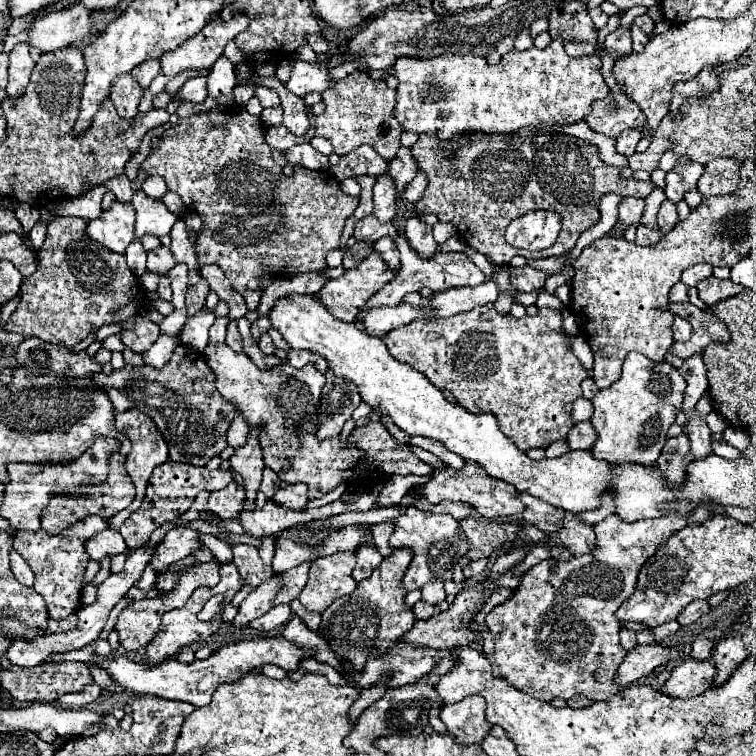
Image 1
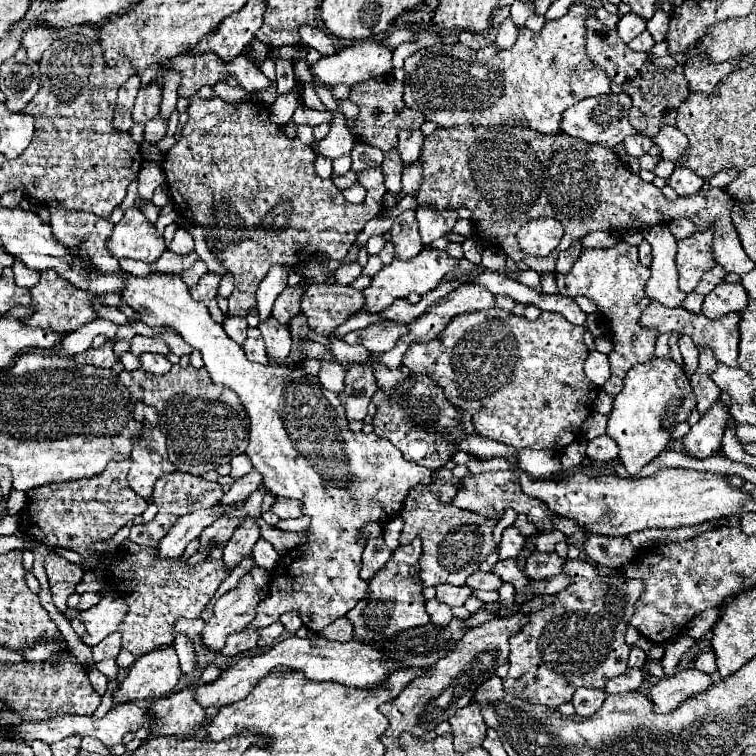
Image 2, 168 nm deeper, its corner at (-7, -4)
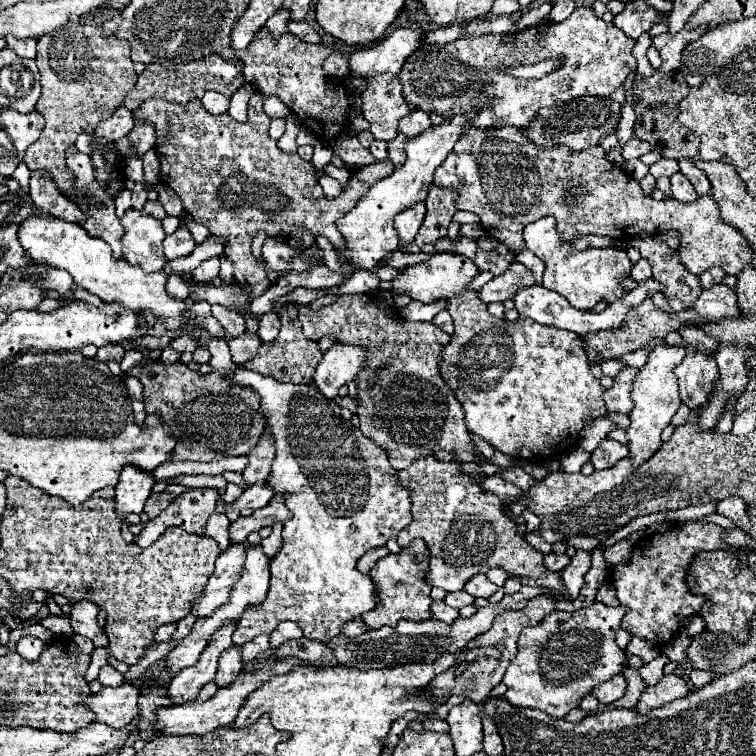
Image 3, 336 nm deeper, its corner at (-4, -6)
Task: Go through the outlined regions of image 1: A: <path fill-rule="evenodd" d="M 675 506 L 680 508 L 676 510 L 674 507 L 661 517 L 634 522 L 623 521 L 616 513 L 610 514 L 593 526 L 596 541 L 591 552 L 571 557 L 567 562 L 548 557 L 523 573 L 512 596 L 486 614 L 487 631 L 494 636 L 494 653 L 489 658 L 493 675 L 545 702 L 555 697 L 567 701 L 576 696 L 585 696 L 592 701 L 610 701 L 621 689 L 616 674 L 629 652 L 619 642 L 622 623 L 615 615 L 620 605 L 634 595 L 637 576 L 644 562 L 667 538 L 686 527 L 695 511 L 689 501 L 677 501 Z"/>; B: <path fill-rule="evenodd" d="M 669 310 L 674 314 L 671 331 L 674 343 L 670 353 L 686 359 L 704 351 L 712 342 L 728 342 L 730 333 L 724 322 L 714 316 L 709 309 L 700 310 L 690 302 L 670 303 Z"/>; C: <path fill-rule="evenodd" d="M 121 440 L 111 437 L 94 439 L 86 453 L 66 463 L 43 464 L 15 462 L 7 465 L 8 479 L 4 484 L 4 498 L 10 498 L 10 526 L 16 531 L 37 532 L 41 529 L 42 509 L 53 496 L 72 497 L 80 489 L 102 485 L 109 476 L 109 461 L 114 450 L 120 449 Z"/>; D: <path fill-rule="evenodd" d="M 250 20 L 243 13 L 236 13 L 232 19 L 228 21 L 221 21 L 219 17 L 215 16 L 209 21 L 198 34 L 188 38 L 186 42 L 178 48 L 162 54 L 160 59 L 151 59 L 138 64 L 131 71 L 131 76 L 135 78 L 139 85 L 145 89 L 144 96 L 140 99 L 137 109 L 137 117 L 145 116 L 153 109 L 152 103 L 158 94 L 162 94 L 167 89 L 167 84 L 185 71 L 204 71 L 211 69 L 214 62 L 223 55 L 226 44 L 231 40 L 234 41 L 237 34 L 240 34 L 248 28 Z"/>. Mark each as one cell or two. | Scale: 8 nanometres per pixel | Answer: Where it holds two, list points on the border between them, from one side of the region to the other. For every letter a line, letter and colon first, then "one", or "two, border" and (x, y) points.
A: one
B: two, border (674, 315), (676, 314), (686, 319), (690, 323), (691, 329), (688, 338), (675, 341)
C: one
D: two, border (160, 59), (159, 71), (145, 89)

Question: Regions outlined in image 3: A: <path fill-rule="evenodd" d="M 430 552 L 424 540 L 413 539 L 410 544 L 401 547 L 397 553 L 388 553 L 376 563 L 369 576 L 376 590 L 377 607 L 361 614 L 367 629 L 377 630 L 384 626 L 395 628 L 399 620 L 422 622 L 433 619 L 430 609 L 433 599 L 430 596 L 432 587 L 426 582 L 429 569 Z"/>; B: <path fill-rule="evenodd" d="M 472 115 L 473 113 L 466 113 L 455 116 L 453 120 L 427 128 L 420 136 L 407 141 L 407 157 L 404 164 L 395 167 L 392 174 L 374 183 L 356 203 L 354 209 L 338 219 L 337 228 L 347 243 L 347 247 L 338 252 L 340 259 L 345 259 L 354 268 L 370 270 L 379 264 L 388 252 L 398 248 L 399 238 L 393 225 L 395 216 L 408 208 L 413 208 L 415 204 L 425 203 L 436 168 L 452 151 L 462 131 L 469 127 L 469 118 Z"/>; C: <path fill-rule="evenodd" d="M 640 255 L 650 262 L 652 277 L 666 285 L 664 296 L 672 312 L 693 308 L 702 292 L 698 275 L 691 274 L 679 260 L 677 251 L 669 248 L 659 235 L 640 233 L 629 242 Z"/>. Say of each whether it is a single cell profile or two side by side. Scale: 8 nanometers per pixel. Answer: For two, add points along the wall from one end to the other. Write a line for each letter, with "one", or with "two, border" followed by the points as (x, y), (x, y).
A: one
B: one
C: one

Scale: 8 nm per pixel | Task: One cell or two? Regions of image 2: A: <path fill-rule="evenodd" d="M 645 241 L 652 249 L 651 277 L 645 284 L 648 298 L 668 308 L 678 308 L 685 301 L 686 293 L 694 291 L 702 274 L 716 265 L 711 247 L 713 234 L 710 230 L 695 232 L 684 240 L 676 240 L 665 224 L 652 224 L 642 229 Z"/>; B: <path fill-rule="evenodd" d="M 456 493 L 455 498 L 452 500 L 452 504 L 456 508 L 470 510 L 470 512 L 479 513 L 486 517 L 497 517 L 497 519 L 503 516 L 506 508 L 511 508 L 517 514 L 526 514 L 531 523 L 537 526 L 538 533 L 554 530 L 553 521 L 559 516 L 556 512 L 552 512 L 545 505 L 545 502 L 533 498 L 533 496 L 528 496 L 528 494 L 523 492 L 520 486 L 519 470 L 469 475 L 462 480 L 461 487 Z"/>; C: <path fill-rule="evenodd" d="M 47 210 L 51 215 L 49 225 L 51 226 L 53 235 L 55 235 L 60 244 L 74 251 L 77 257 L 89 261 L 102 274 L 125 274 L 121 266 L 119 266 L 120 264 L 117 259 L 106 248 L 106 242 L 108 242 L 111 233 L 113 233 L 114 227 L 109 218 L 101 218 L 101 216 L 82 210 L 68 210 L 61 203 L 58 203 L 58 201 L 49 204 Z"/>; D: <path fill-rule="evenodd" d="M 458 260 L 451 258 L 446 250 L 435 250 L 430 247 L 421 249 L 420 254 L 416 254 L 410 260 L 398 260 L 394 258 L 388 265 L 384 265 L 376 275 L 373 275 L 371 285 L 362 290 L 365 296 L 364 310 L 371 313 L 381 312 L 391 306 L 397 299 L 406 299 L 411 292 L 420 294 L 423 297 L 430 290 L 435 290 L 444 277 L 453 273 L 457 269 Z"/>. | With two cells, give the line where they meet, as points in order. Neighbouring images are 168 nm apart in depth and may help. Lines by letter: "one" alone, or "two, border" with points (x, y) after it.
A: two, border (678, 240), (675, 252), (678, 287), (686, 292)
B: one
C: one
D: one

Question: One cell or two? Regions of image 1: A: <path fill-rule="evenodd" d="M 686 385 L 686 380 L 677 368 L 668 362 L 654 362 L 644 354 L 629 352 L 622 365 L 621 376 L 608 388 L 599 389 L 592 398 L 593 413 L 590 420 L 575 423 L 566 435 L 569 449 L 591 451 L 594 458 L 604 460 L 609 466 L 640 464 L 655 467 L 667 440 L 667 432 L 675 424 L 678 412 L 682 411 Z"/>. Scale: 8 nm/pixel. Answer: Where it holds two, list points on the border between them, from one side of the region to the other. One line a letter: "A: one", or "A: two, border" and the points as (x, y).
A: two, border (588, 421), (591, 423), (596, 436), (590, 448), (591, 450)

